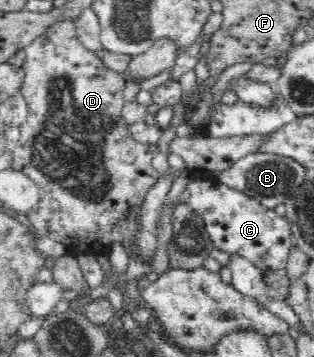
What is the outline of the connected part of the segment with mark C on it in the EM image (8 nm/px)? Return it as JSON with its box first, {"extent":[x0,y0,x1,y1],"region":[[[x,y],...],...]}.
{"extent":[180,170,295,274],"region":[[[192,170],[189,176],[190,185],[184,190],[180,202],[187,203],[204,219],[206,232],[210,235],[214,247],[230,255],[240,254],[253,262],[264,274],[272,269],[285,270],[292,247],[295,246],[286,216],[279,216],[274,209],[265,207],[258,199],[252,199],[242,192],[219,184],[212,171]]]}

